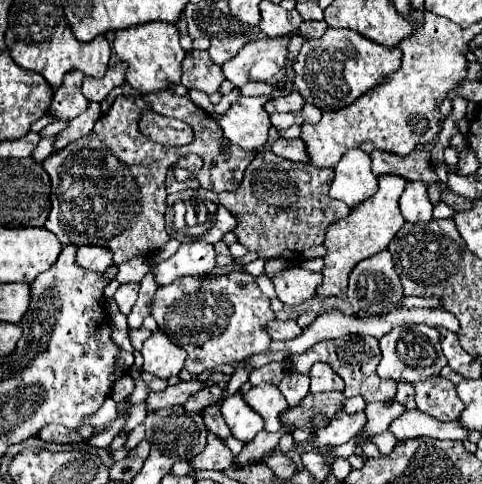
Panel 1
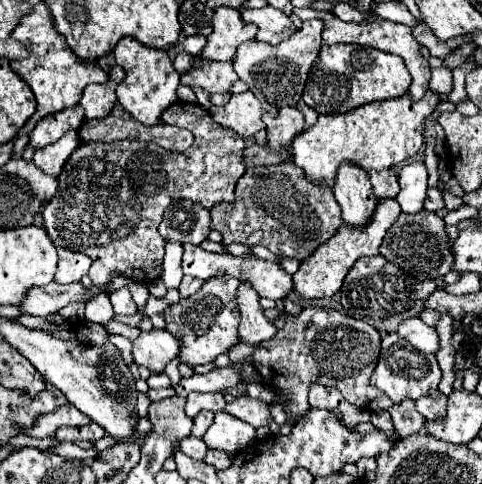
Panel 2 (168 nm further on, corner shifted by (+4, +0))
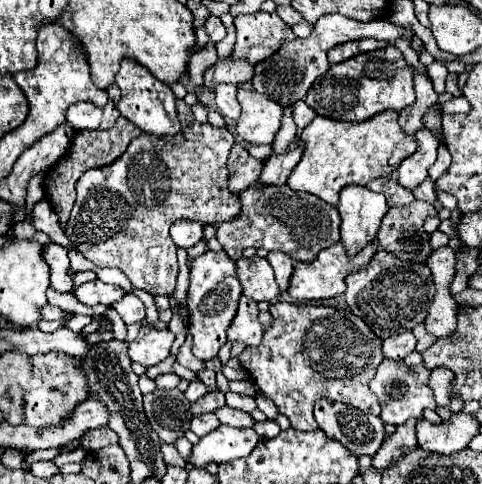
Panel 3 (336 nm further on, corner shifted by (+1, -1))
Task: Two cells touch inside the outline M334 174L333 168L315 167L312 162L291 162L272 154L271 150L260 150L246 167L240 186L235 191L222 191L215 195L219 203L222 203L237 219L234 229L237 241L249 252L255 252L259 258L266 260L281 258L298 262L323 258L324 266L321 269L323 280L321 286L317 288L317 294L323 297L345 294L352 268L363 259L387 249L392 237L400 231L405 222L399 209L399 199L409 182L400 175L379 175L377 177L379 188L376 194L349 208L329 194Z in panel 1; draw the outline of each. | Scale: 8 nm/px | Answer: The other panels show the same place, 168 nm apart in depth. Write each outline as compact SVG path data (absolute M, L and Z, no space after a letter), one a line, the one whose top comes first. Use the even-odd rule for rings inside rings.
M260 150L259 152L257 152L257 155L254 157L254 159L252 159L252 161L248 164L248 167L246 167L240 186L238 186L235 191L222 191L219 194L215 195L215 198L219 200L219 203L222 203L222 205L224 205L224 207L226 207L226 209L228 209L228 211L230 211L230 213L234 215L234 217L236 217L237 224L236 228L234 229L234 233L237 236L237 241L244 245L249 252L255 252L259 258L266 260L272 258L281 258L298 262L304 262L307 259L312 258L324 258L324 240L328 225L344 217L347 217L350 212L350 208L348 206L345 206L345 203L337 199L333 199L333 197L329 194L330 184L332 184L334 174L335 173L333 171L333 168L315 167L312 162L291 162L284 160L284 158L281 158L276 154L272 154L271 150Z
M394 174L379 175L377 178L379 188L372 198L357 203L355 207L350 208L347 217L328 225L324 240L324 266L321 269L323 280L321 286L317 288L317 294L323 297L345 294L352 268L363 259L387 249L392 237L404 225L405 219L399 209L399 199L409 180Z

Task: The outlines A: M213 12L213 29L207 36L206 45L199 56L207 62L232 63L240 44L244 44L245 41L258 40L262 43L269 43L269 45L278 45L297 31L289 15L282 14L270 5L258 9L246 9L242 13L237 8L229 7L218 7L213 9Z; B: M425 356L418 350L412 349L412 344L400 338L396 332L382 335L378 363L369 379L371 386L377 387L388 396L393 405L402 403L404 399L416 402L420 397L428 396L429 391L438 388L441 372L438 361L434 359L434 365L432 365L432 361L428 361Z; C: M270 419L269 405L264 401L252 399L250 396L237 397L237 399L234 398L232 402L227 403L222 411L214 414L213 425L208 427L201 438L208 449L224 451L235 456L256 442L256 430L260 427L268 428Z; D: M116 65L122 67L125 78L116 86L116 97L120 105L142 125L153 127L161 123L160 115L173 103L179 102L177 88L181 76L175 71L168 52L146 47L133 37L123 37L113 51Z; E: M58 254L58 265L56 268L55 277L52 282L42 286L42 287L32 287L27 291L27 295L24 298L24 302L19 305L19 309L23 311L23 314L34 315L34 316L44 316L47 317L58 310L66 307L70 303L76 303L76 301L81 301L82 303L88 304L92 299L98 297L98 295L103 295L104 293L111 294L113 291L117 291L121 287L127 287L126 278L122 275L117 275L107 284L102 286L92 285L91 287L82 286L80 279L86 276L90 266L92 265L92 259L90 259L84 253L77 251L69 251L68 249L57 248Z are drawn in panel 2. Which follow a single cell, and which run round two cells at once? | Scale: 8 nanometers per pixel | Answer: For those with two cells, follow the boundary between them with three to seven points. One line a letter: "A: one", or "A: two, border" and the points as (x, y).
A: two, border (241, 13), (240, 17), (256, 28), (255, 39)
B: one
C: two, border (222, 410), (248, 422), (256, 429)
D: one
E: two, border (52, 280), (58, 283), (79, 282)

